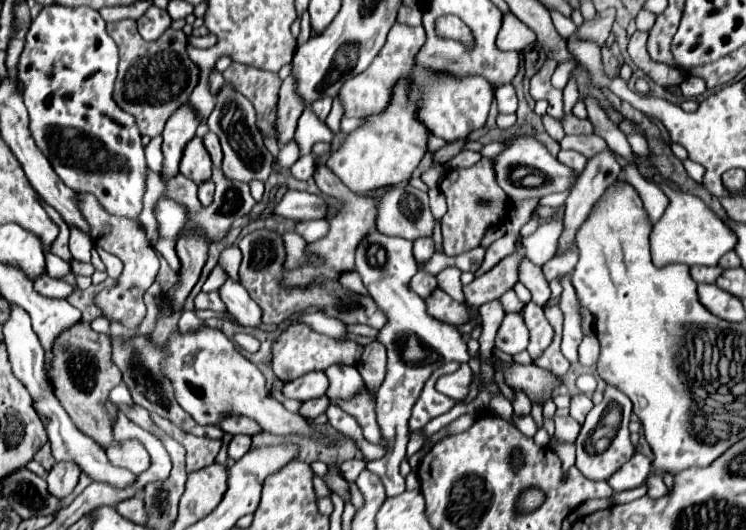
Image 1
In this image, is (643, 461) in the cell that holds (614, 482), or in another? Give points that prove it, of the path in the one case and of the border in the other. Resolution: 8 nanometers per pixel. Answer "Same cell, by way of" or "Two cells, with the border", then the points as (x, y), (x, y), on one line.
Same cell, by way of (628, 481)

